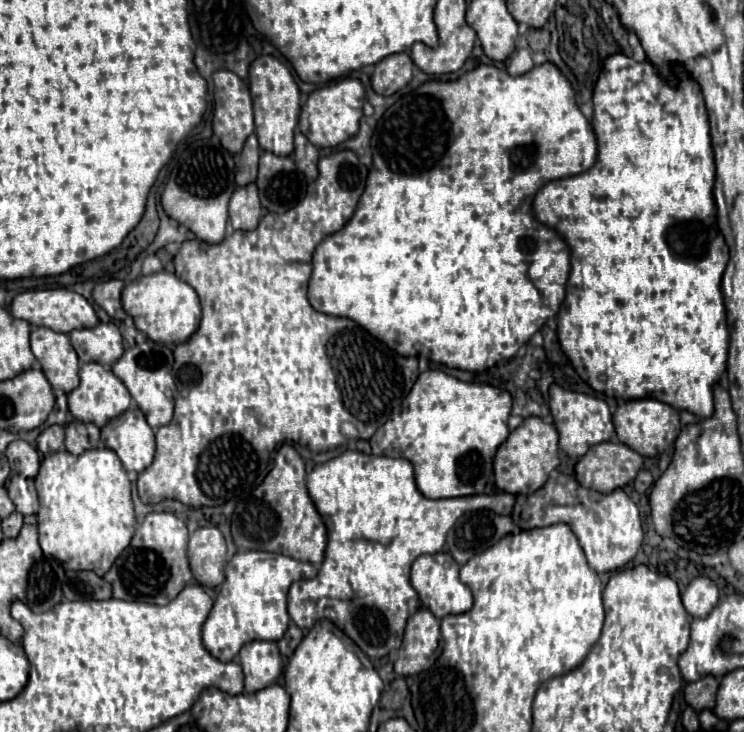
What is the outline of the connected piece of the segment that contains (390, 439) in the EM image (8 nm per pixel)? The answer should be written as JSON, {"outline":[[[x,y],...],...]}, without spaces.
{"outline":[[[426,370],[418,376],[412,392],[394,408],[390,418],[370,438],[372,454],[408,458],[414,464],[416,484],[428,498],[454,498],[482,494],[492,478],[492,458],[498,446],[510,434],[508,416],[512,410],[512,396],[508,390],[494,388],[490,384],[462,382],[442,370]]]}

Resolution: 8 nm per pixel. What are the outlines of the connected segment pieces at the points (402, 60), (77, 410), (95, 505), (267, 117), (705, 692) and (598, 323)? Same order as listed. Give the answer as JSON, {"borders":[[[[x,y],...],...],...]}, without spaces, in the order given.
{"borders":[[[[408,52],[386,56],[380,60],[380,64],[376,64],[376,70],[372,74],[372,88],[384,96],[394,94],[412,80],[412,68],[414,64]]],[[[98,362],[82,364],[80,368],[80,386],[68,394],[68,408],[72,416],[80,422],[92,422],[98,428],[102,428],[108,420],[120,416],[124,410],[128,410],[132,398],[128,388],[120,378],[114,376],[114,372]]],[[[92,448],[82,452],[80,456],[72,456],[68,450],[52,452],[40,464],[40,472],[36,476],[36,490],[40,496],[40,512],[38,512],[38,534],[40,546],[46,556],[52,556],[66,564],[70,570],[92,570],[98,576],[104,576],[120,552],[130,544],[136,518],[134,504],[130,498],[130,480],[120,464],[120,458],[110,448]]],[[[274,56],[256,58],[250,64],[250,92],[254,100],[254,120],[260,148],[278,156],[290,156],[294,152],[294,128],[300,116],[300,90],[290,70]]],[[[714,676],[700,678],[684,688],[684,700],[696,712],[702,712],[706,708],[712,710],[716,704],[716,688],[718,688],[718,680]]],[[[614,54],[604,62],[600,78],[594,86],[592,126],[598,138],[598,160],[590,170],[582,174],[548,182],[534,196],[534,216],[542,224],[554,228],[570,244],[572,270],[570,270],[570,278],[566,284],[566,298],[558,312],[558,340],[560,340],[562,352],[568,356],[578,376],[596,392],[602,392],[612,398],[664,400],[664,404],[672,404],[672,408],[676,410],[688,410],[698,418],[710,418],[714,412],[712,390],[720,382],[724,368],[726,368],[726,358],[728,358],[728,324],[726,324],[724,298],[720,292],[720,280],[728,264],[728,246],[716,224],[716,204],[714,204],[714,194],[712,194],[716,166],[714,166],[710,124],[708,124],[704,98],[702,98],[700,86],[684,72],[682,66],[674,66],[674,72],[680,80],[678,88],[670,88],[664,82],[664,78],[654,72],[650,62],[638,64],[636,60],[624,54]]]]}

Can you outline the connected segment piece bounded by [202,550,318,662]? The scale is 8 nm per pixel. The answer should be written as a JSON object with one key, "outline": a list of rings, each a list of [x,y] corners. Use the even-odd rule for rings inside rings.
{"outline":[[[238,552],[226,566],[226,580],[218,588],[214,608],[202,626],[202,642],[206,650],[222,660],[230,662],[238,656],[240,648],[252,640],[280,640],[290,624],[288,616],[288,590],[290,584],[300,578],[314,578],[316,566],[300,562],[284,554],[270,552]]]}

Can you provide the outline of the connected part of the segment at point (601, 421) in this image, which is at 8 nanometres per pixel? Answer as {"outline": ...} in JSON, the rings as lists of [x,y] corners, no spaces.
{"outline":[[[558,384],[550,386],[550,412],[554,416],[554,426],[560,434],[560,448],[570,458],[580,458],[594,444],[608,442],[614,438],[614,424],[610,408],[604,400],[572,390],[564,390]]]}

